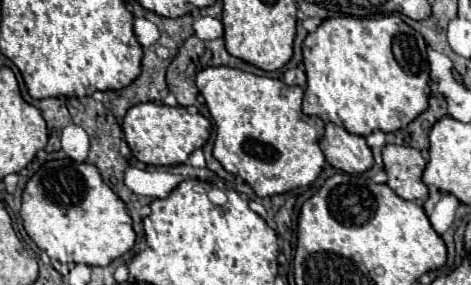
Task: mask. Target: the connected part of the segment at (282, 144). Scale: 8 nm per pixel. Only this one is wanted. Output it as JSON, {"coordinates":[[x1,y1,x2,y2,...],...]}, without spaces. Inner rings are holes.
{"coordinates":[[232,67,202,69,196,75,196,87,216,121,214,157,228,173,242,177,258,197,286,193,316,181,324,167,318,143,324,123,320,117,302,113,304,91,300,87]]}

